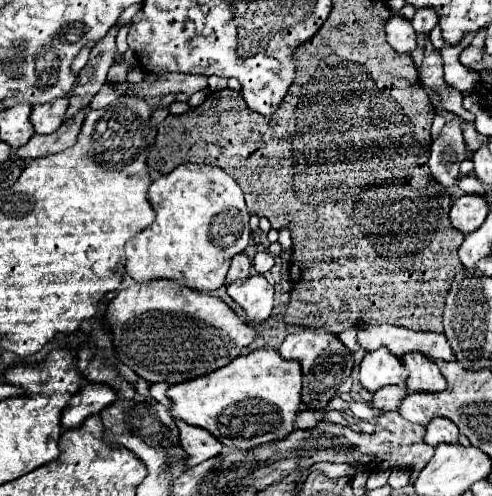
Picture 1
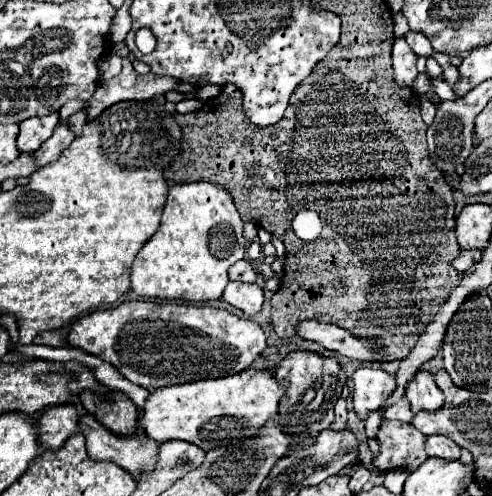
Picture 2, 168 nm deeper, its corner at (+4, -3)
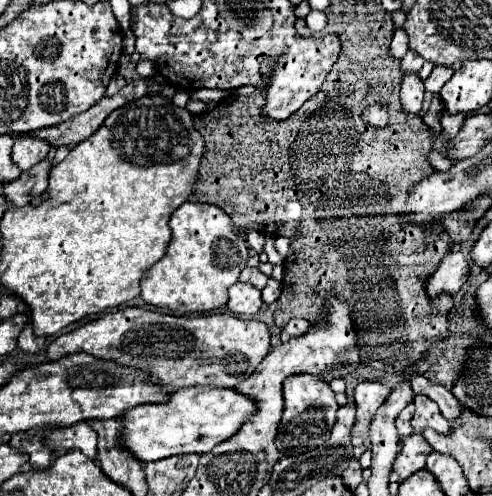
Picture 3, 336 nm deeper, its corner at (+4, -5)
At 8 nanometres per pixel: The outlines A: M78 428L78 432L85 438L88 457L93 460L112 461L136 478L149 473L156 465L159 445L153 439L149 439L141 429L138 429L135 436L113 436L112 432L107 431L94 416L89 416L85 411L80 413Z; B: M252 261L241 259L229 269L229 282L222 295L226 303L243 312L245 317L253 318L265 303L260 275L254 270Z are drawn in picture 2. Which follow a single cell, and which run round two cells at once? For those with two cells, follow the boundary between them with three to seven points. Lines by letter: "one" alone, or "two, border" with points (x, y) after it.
A: one
B: two, border (229, 280), (244, 282), (259, 282)

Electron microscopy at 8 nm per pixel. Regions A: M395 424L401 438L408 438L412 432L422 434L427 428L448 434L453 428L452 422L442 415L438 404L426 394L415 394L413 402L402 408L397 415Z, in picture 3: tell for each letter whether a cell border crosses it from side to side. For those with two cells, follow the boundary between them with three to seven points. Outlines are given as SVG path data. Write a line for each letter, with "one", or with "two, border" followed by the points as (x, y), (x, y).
A: two, border (413, 402), (414, 412), (410, 419), (413, 431)

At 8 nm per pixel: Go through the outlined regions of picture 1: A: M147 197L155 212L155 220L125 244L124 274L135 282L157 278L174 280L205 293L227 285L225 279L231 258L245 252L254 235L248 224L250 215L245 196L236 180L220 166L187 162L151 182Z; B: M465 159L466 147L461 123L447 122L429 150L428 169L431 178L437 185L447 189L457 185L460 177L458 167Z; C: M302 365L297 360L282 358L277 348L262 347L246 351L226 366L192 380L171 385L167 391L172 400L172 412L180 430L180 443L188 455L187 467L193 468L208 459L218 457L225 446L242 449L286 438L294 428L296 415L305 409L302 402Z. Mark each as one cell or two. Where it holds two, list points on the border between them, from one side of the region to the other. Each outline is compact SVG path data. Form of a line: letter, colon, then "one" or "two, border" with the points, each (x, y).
A: one
B: one
C: two, border (175, 419), (181, 418), (192, 425), (204, 427), (225, 445)

